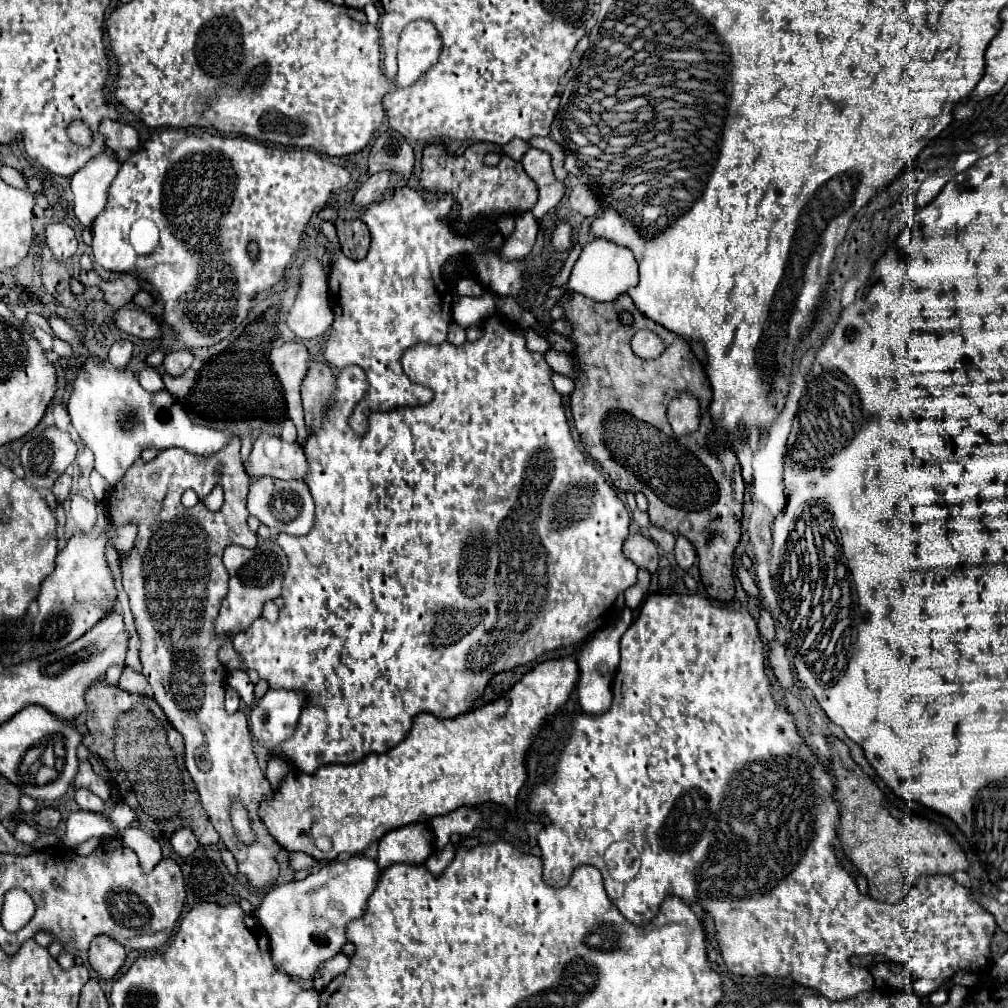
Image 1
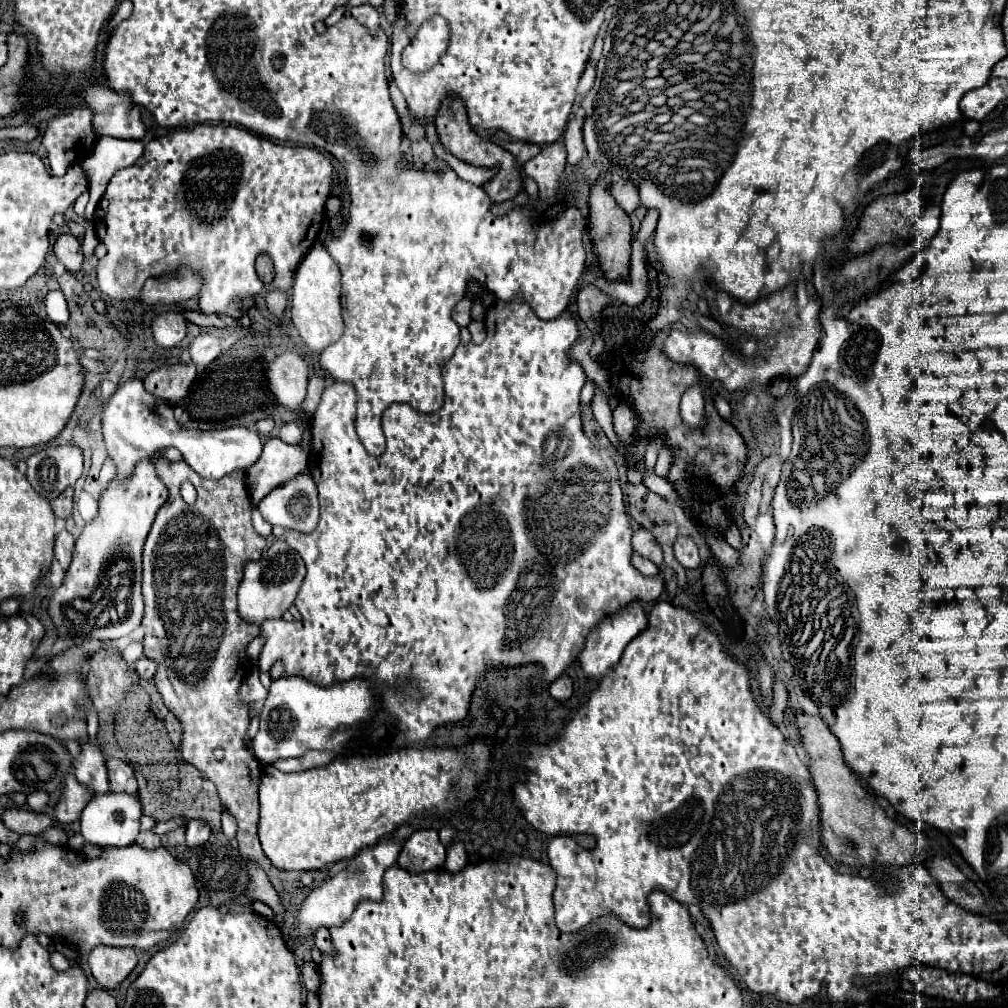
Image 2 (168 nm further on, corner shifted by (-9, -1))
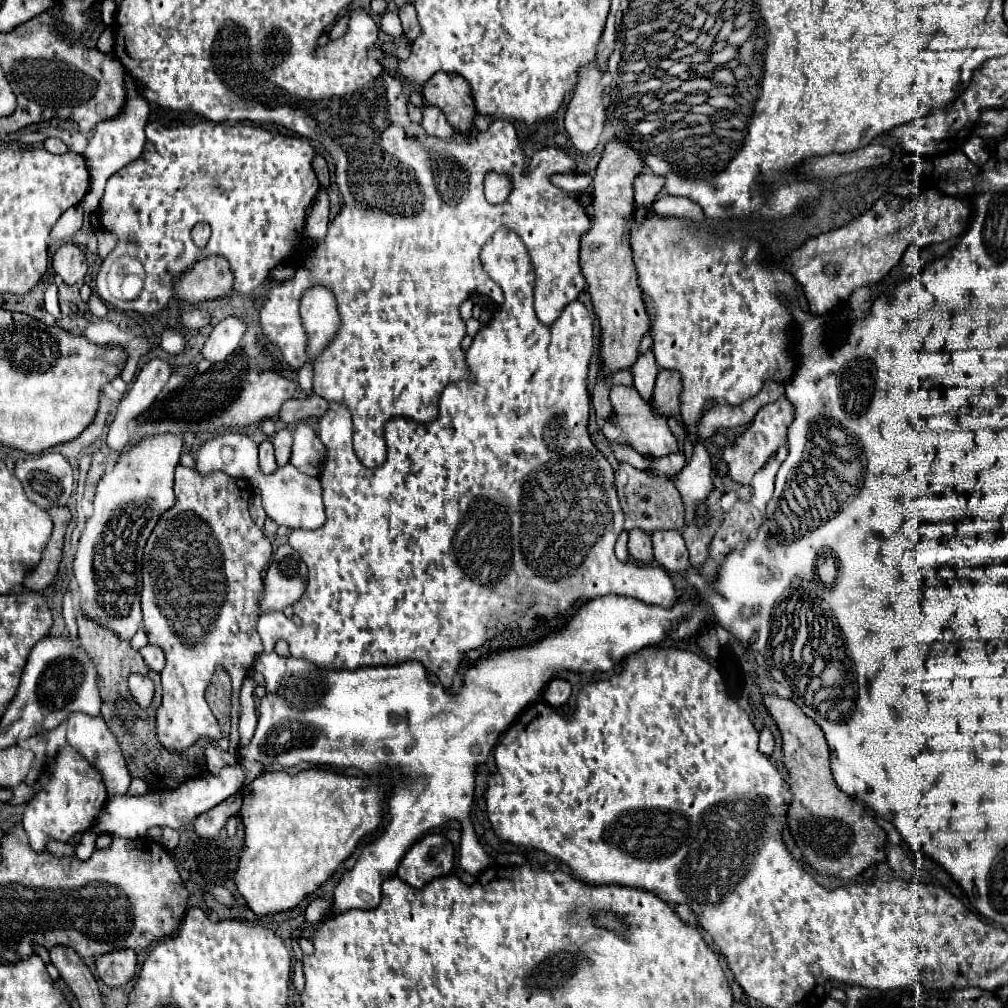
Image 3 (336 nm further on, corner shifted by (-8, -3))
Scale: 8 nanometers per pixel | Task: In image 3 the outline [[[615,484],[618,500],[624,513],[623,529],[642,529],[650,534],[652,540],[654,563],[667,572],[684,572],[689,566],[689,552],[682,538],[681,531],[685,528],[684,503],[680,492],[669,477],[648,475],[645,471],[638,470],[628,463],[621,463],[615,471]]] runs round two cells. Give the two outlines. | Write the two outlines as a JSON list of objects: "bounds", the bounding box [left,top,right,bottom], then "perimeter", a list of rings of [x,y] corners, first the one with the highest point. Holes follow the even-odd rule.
[{"bounds":[615,463,685,533],"perimeter":[[[621,463],[615,471],[618,500],[624,513],[623,529],[642,529],[646,533],[660,530],[682,531],[685,528],[684,503],[680,492],[669,477],[648,475],[628,463]]]},{"bounds":[650,530,689,572],"perimeter":[[[660,530],[650,534],[654,563],[667,572],[684,572],[689,566],[689,552],[681,531]]]}]

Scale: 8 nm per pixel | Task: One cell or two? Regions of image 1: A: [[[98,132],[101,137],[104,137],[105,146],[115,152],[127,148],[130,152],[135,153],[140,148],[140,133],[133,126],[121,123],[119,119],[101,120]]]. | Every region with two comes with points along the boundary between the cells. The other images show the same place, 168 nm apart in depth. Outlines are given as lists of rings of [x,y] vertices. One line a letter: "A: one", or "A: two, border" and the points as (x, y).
A: one

